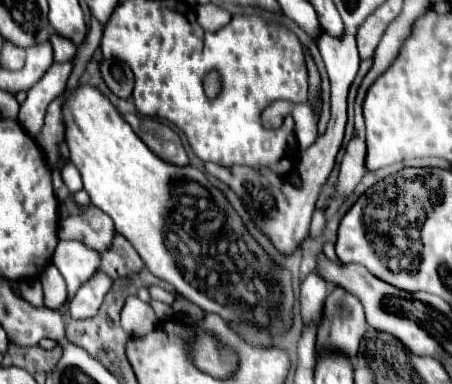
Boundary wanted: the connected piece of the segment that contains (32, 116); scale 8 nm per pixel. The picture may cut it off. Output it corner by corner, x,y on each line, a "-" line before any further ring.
73,61
53,63
51,69
43,75
43,79
27,93
27,99
19,111
19,123
21,127
25,127
25,131
31,137
35,137
41,131
47,105
63,95
71,71
73,71

